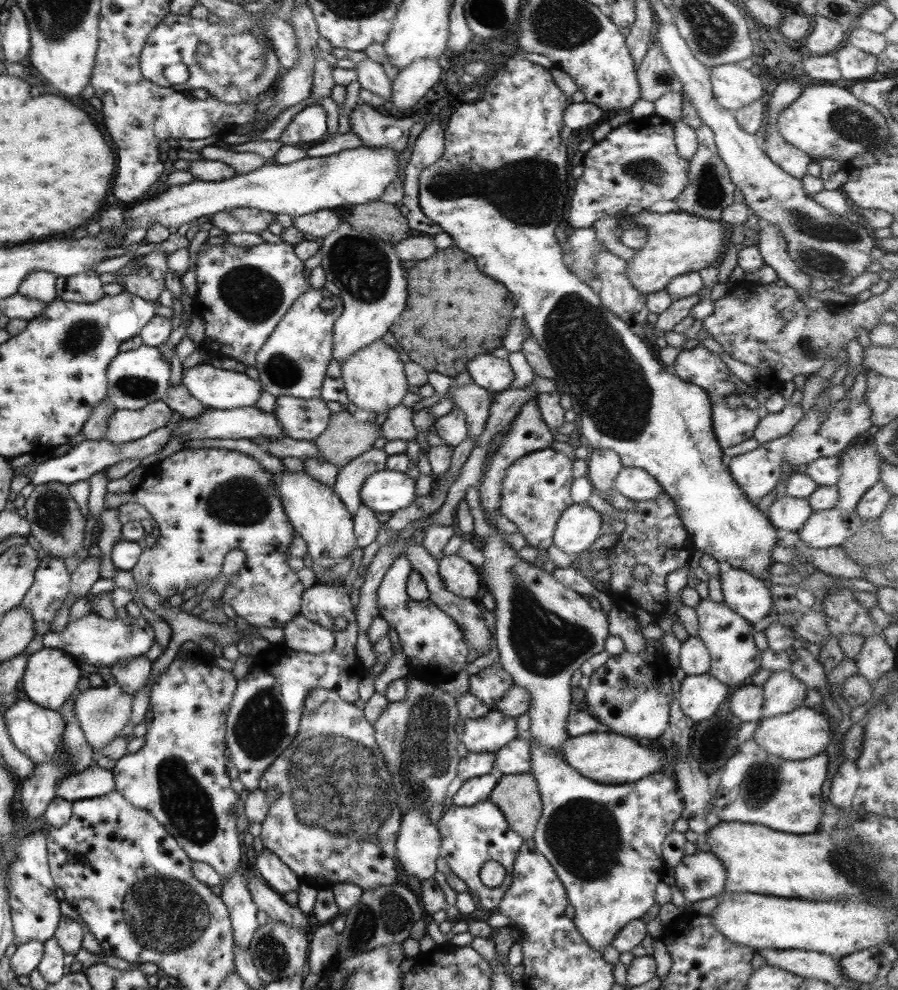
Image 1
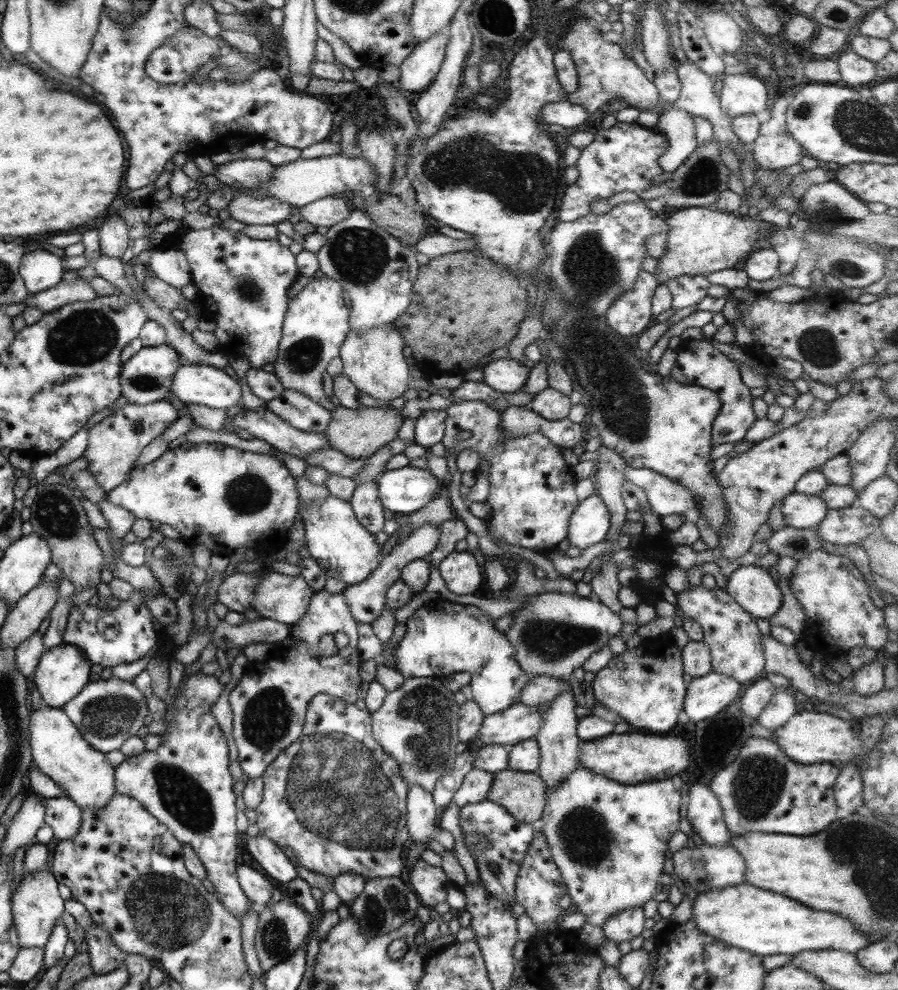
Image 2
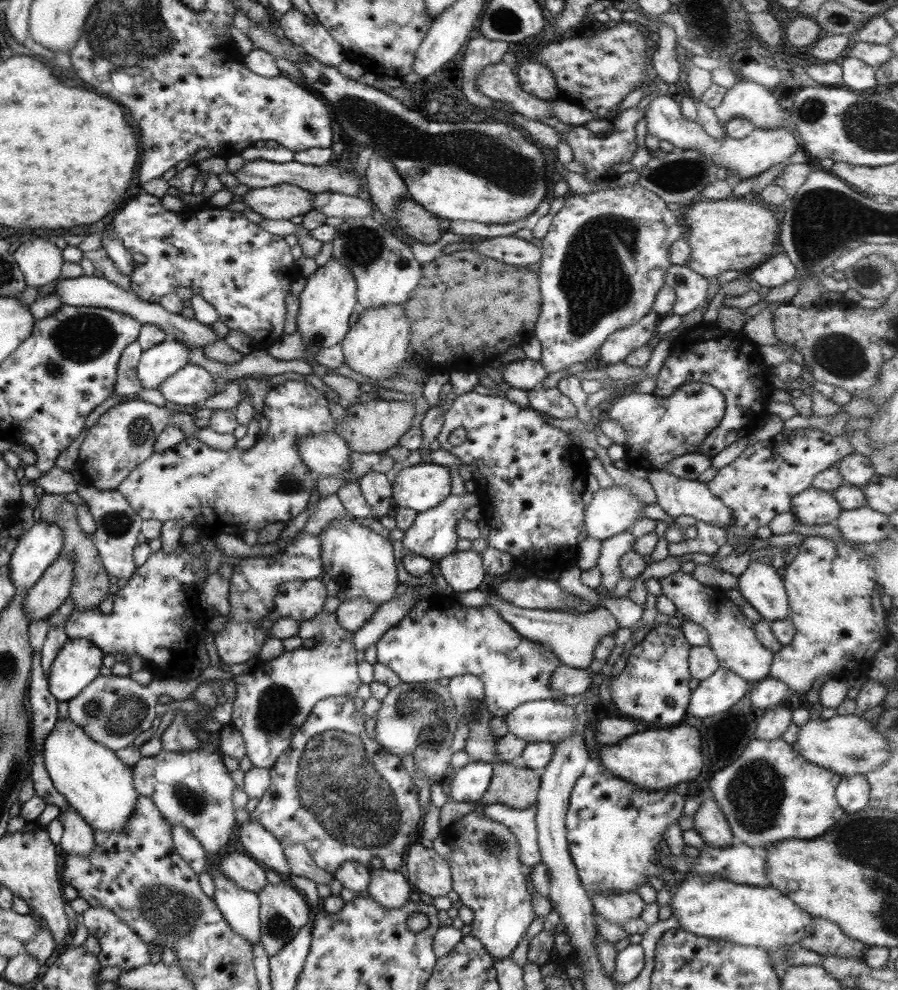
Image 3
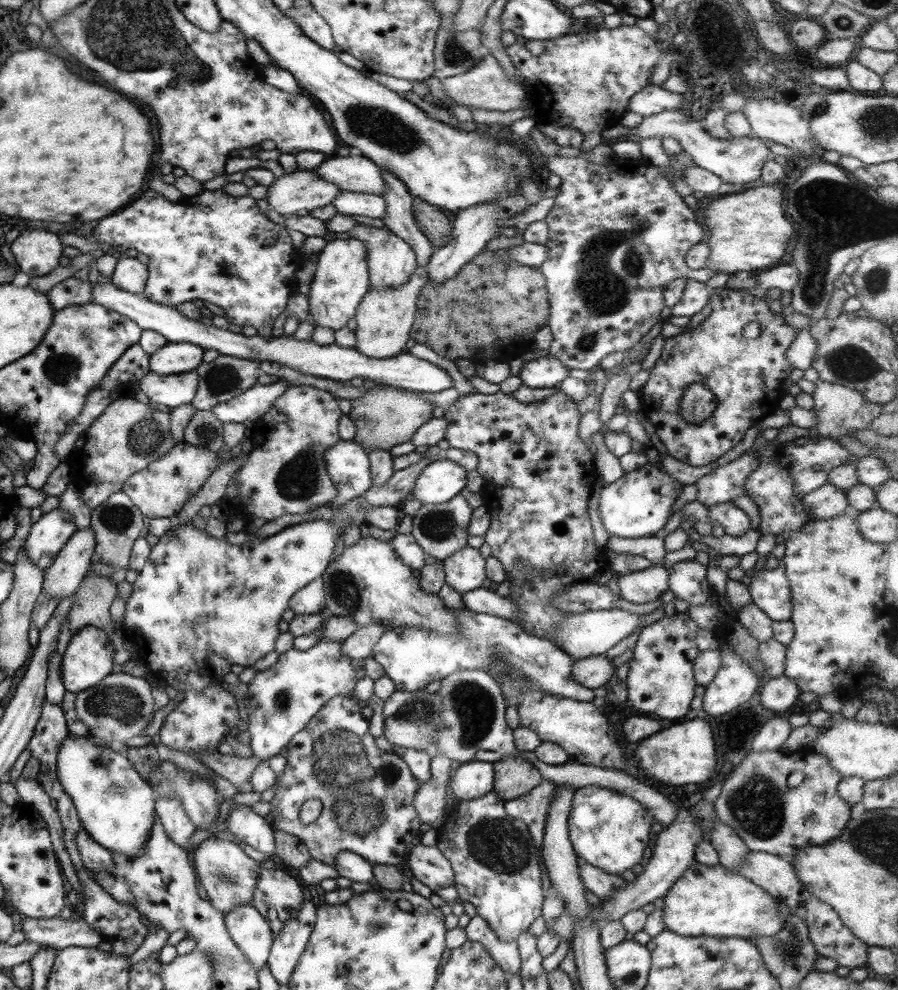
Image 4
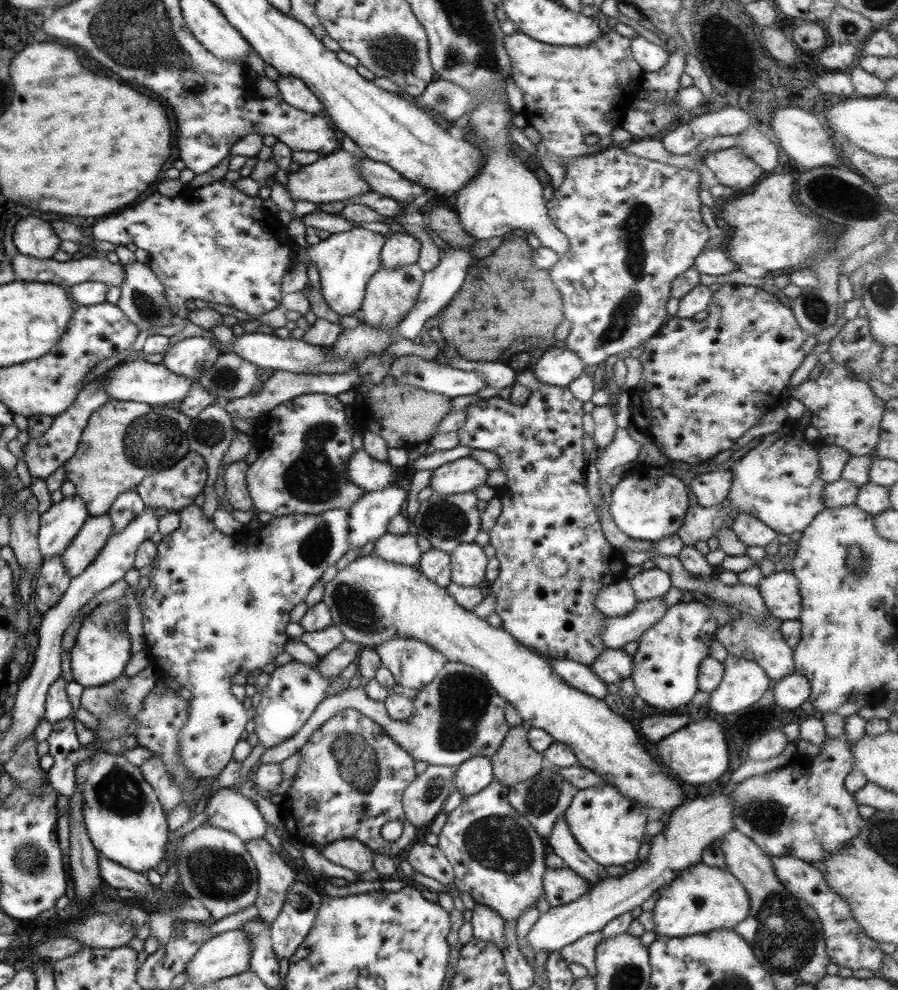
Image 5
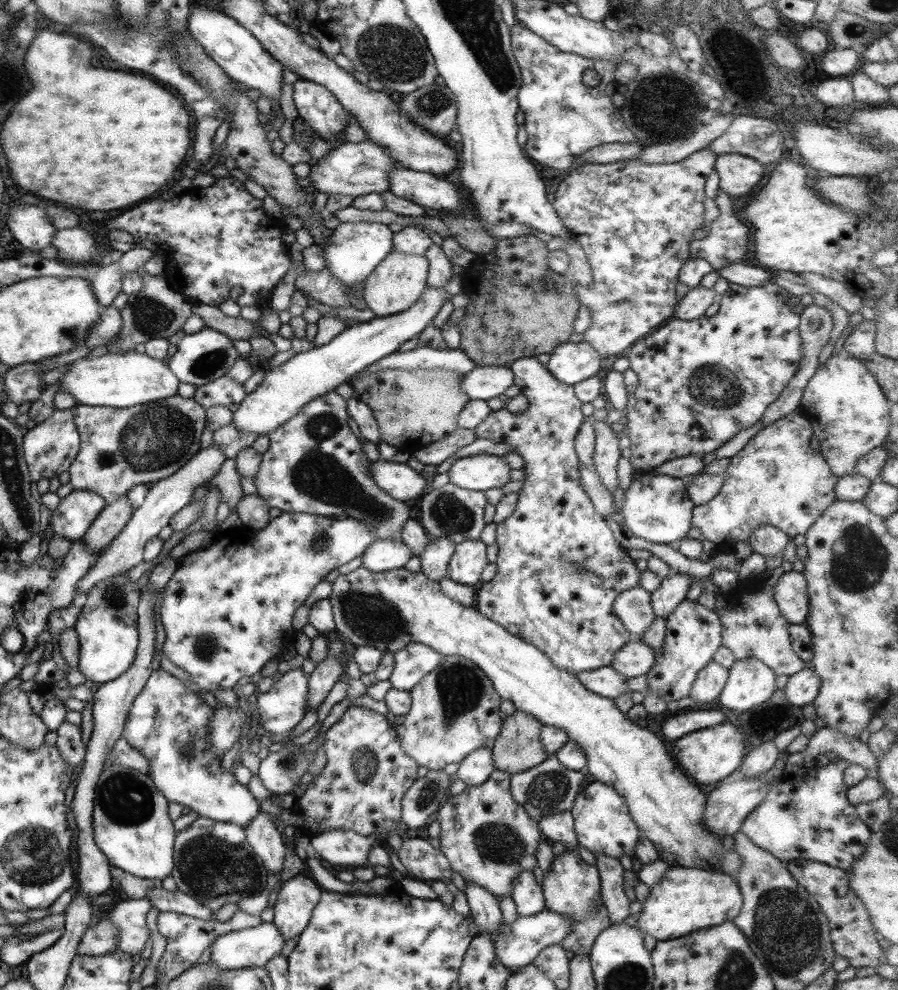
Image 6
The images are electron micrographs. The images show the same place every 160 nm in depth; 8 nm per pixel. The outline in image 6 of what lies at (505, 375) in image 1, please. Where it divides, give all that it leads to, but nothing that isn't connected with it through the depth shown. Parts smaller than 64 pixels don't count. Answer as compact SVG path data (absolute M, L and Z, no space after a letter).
M573 338L559 344L544 365L553 379L573 387L581 380L595 376L601 369L601 357L583 341Z

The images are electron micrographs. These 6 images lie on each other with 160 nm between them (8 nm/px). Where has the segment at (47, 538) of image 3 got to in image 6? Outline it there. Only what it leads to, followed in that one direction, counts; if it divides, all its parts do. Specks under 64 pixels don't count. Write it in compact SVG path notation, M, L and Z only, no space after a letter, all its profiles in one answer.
M85 490L72 491L59 500L55 510L50 511L48 525L52 535L56 534L65 540L80 540L87 527L105 508L103 498Z

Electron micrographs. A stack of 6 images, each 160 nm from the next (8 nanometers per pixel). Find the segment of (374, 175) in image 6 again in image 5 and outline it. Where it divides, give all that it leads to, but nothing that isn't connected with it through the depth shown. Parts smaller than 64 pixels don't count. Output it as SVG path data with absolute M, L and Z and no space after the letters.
M337 149L333 153L323 155L313 164L300 166L299 170L287 174L286 185L283 186L289 193L289 198L295 203L297 200L311 202L311 204L327 204L344 201L350 196L362 195L369 191L358 175L357 164L361 158Z

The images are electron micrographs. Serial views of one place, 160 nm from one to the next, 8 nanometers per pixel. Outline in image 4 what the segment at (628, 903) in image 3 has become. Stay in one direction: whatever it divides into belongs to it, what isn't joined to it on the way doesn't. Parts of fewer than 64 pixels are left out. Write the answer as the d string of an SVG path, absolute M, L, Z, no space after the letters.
M575 857L575 860L577 860L577 872L579 878L581 878L581 884L601 901L607 901L611 898L611 893L615 893L616 888L623 888L623 885L626 885L617 876L603 873L603 871L585 863L585 861L581 861L577 857Z

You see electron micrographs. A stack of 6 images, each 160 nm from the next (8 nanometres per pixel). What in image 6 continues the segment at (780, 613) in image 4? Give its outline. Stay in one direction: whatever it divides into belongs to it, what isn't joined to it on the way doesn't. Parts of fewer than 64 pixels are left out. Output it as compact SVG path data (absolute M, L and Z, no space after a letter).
M792 570L782 573L772 587L772 597L789 625L804 624L808 598L802 573Z

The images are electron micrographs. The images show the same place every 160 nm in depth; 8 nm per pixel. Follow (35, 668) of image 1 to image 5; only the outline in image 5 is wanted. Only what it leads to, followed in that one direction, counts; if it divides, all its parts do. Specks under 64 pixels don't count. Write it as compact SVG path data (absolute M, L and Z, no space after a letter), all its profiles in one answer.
M118 600L99 603L80 622L75 644L69 650L71 678L83 688L101 686L123 675L123 668L131 657L130 640L125 620L118 611Z

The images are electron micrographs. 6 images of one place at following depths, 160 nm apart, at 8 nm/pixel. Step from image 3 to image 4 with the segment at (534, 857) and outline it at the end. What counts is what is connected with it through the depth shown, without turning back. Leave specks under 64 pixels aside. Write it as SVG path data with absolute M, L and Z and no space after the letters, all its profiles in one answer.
M541 781L527 794L504 801L505 814L525 823L535 849L540 849L542 844L546 810L553 791L554 784Z

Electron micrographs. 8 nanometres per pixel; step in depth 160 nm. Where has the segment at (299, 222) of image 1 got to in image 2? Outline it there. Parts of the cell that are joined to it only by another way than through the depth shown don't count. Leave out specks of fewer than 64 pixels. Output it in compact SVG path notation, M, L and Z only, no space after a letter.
M326 196L319 200L313 200L309 204L298 209L300 217L317 226L333 226L341 222L353 210L348 199L337 196Z

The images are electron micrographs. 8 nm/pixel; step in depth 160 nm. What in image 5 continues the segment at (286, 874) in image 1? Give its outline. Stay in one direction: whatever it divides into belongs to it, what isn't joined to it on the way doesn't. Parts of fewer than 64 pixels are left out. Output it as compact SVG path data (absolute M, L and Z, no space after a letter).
M228 787L216 788L216 791L206 800L203 812L208 816L207 823L209 825L235 834L244 844L249 841L263 839L268 826L261 813L257 810L255 803L238 791L231 791Z

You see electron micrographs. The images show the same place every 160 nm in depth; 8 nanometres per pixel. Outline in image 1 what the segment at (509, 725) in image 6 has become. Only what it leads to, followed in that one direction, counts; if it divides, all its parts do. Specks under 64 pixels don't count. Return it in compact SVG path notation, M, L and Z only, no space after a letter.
M530 773L498 775L487 799L503 813L511 831L519 834L523 841L532 839L542 802Z

